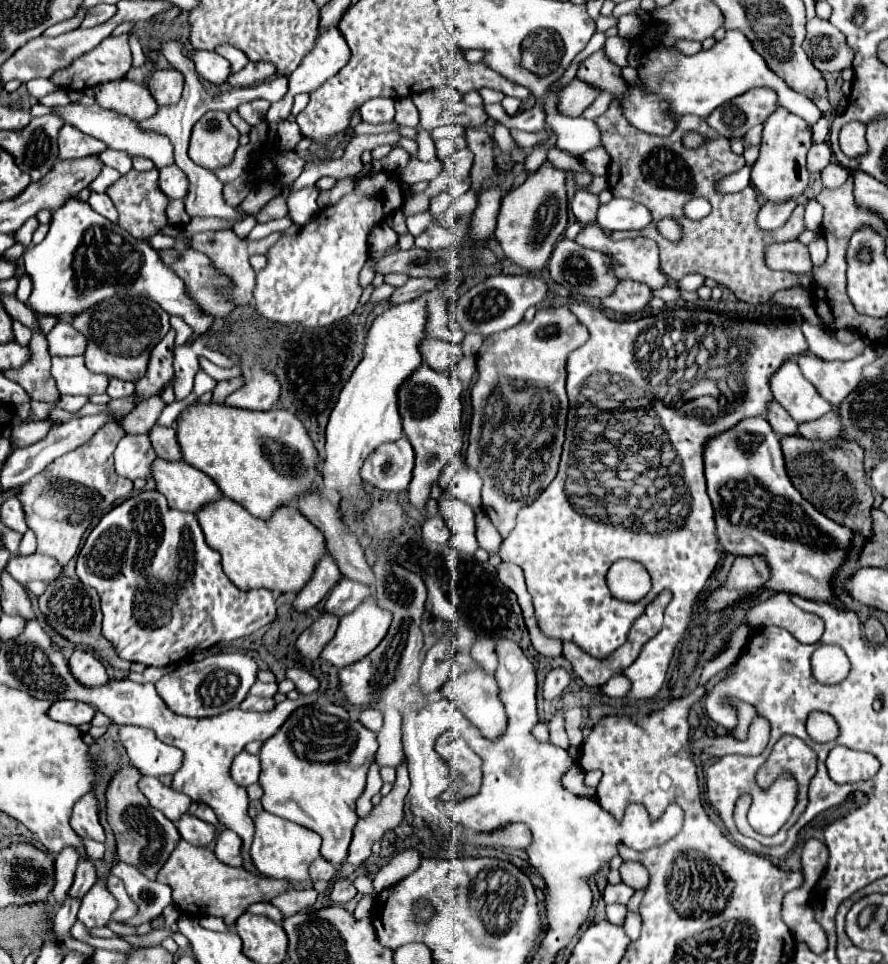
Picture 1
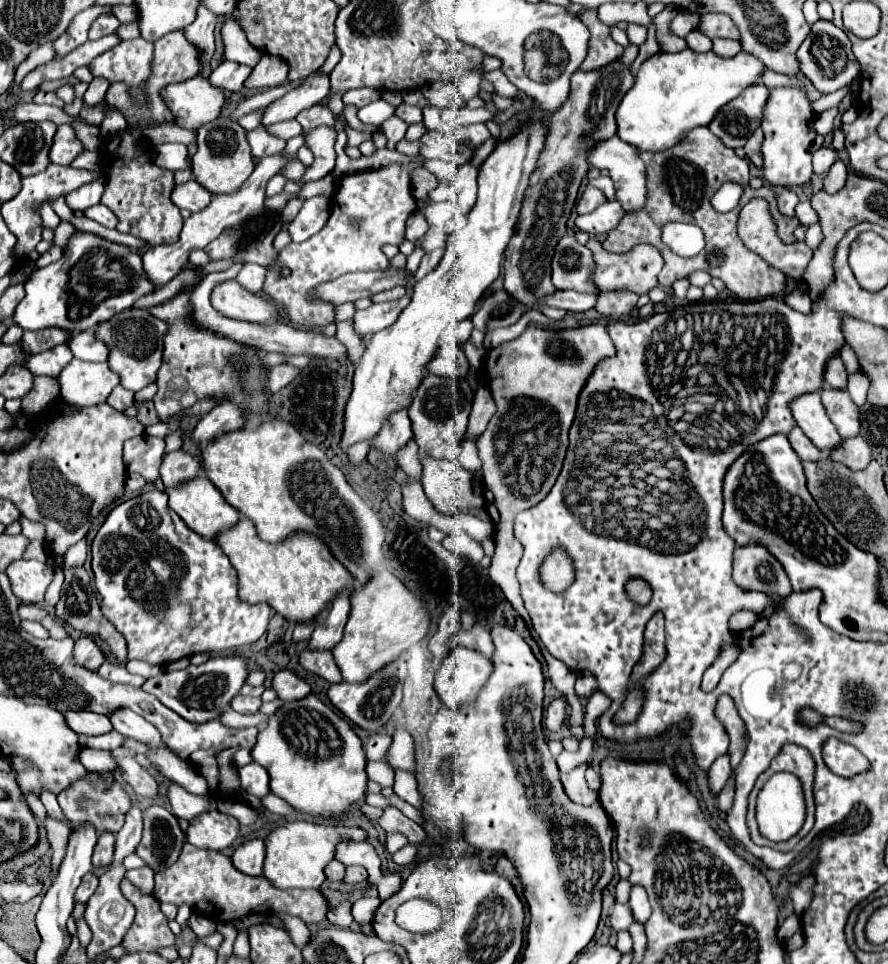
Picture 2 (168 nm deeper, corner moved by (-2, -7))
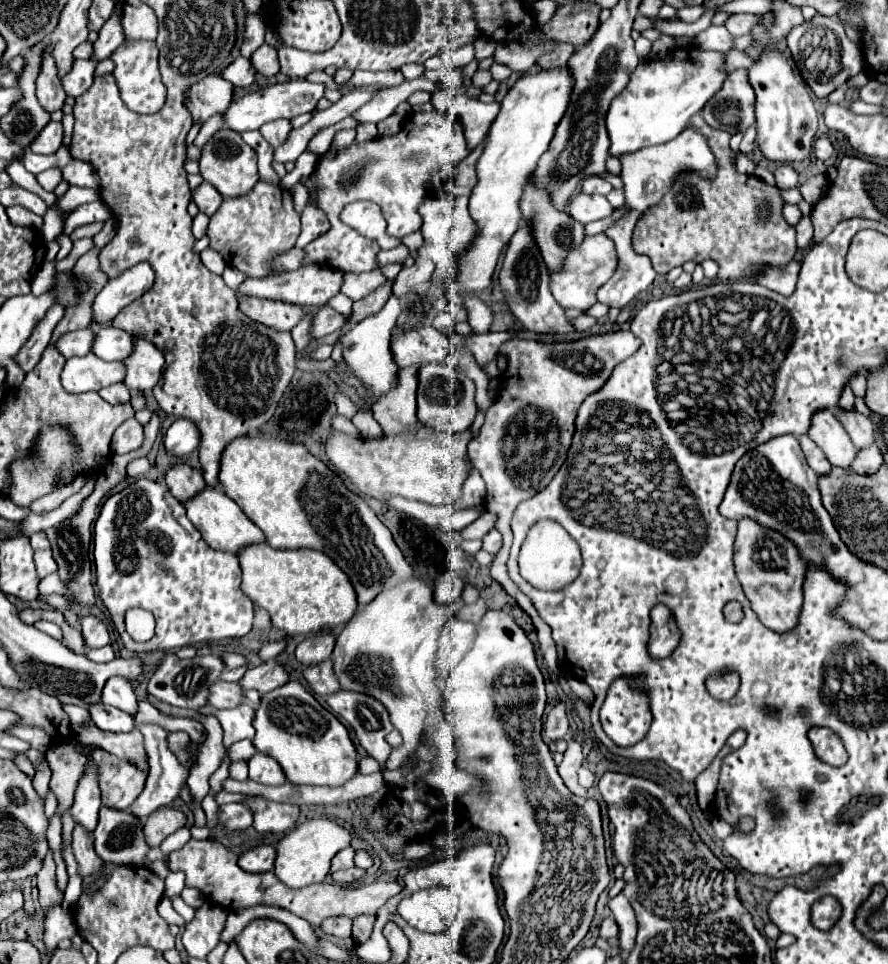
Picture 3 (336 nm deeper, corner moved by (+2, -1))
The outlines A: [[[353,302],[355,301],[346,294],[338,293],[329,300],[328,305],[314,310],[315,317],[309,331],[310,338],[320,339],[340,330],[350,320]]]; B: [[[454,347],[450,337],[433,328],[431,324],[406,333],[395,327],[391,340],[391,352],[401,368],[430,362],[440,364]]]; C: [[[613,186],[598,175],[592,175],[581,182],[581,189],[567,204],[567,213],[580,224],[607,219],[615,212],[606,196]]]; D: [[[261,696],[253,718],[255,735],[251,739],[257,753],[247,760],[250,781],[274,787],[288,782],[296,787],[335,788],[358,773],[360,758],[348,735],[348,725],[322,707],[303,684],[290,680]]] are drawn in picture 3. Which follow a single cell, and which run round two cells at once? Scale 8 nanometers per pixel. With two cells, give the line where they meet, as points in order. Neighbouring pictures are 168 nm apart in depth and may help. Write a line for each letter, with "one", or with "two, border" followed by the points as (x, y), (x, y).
A: two, border (328, 305), (341, 313), (349, 315)
B: one
C: two, border (580, 191), (593, 194), (605, 196)
D: two, border (257, 753), (261, 752), (269, 755), (279, 765), (287, 781)

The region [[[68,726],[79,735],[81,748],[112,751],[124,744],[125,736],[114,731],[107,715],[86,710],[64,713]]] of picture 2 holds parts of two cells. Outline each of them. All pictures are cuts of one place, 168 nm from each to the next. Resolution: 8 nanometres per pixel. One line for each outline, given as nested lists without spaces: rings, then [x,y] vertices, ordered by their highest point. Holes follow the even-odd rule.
[[[80,710],[66,712],[64,717],[76,735],[94,737],[107,734],[113,730],[112,723],[110,723],[107,715]]]
[[[111,730],[107,734],[100,736],[88,737],[86,735],[79,735],[79,743],[81,748],[92,748],[112,751],[124,744],[125,736],[120,732]]]

